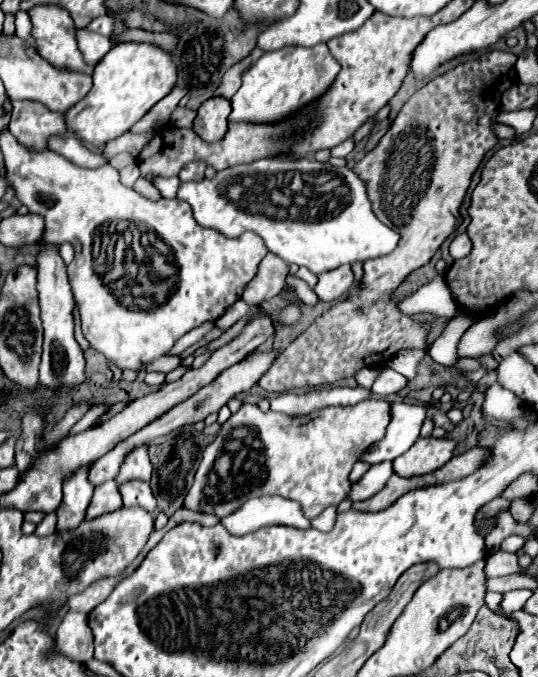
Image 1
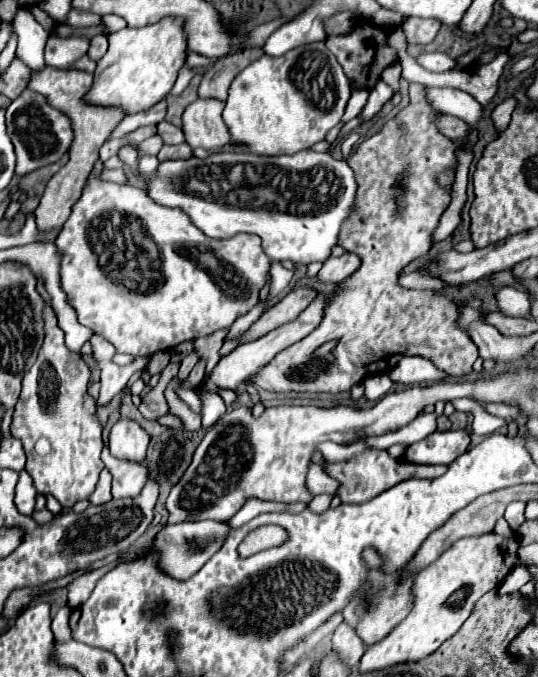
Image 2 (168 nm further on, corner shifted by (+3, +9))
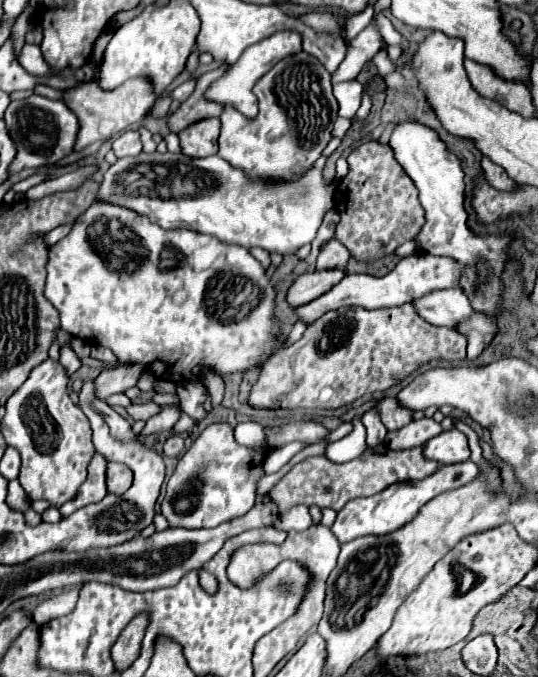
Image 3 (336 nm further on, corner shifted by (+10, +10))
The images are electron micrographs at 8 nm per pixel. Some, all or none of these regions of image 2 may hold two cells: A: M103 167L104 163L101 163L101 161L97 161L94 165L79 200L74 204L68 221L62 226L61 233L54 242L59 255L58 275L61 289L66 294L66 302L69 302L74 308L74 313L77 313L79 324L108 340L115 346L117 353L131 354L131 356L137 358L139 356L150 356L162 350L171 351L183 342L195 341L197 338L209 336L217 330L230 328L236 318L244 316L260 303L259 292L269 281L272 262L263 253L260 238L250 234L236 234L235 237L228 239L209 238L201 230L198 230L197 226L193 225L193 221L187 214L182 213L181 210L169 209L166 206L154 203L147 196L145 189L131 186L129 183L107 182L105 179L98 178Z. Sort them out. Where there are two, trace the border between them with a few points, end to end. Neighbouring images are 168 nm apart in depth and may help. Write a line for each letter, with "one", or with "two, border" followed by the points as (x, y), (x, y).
A: one

